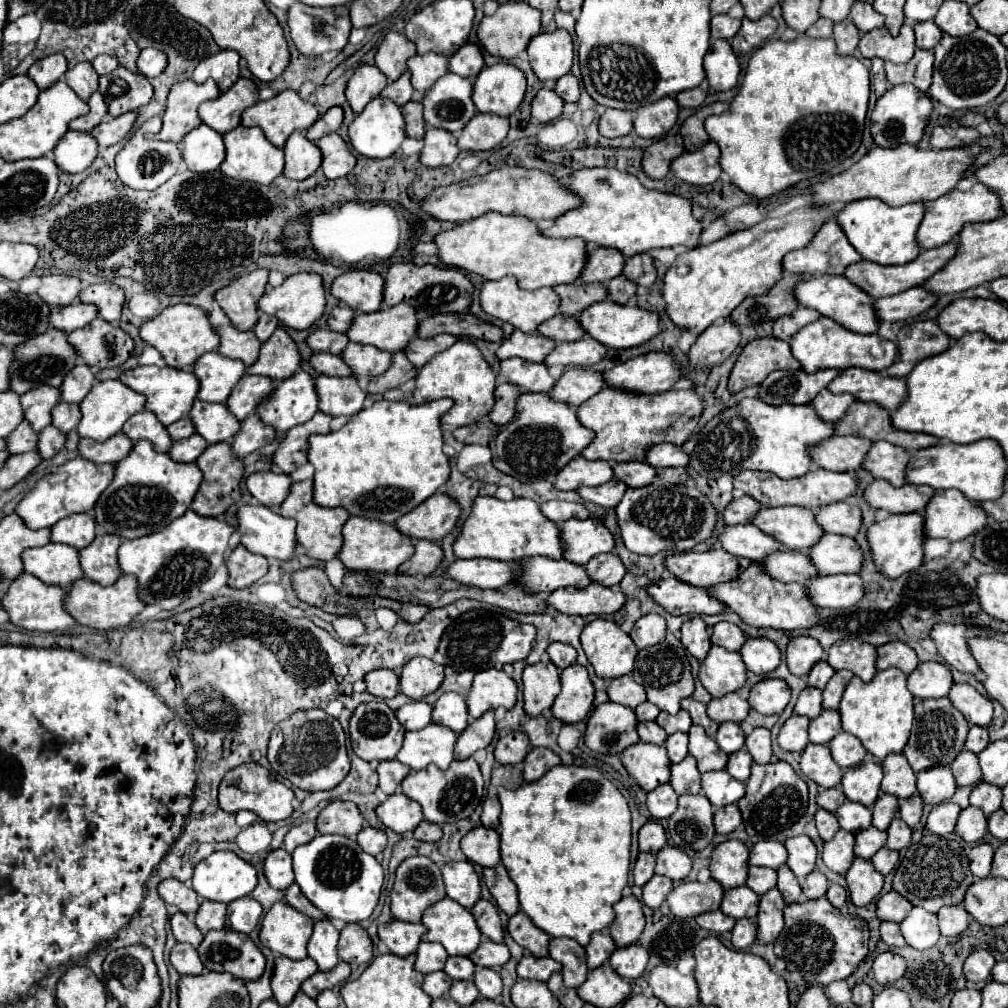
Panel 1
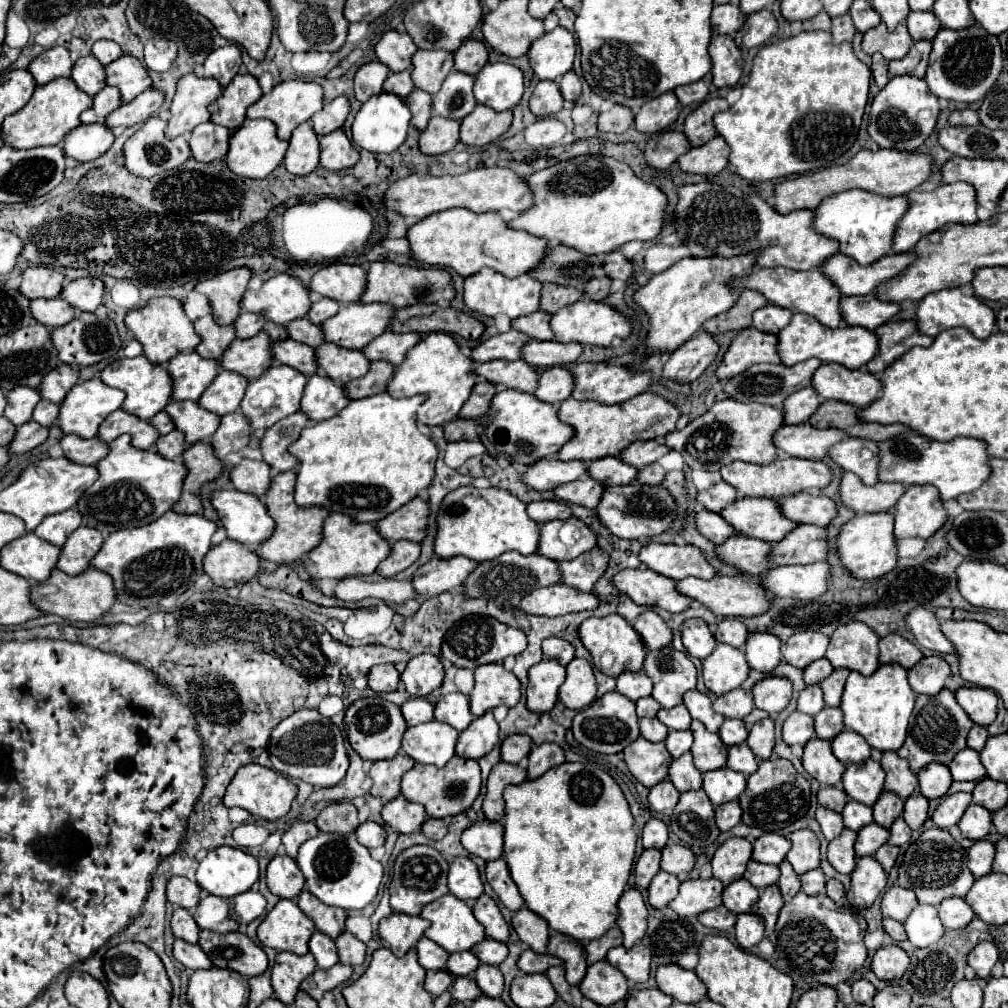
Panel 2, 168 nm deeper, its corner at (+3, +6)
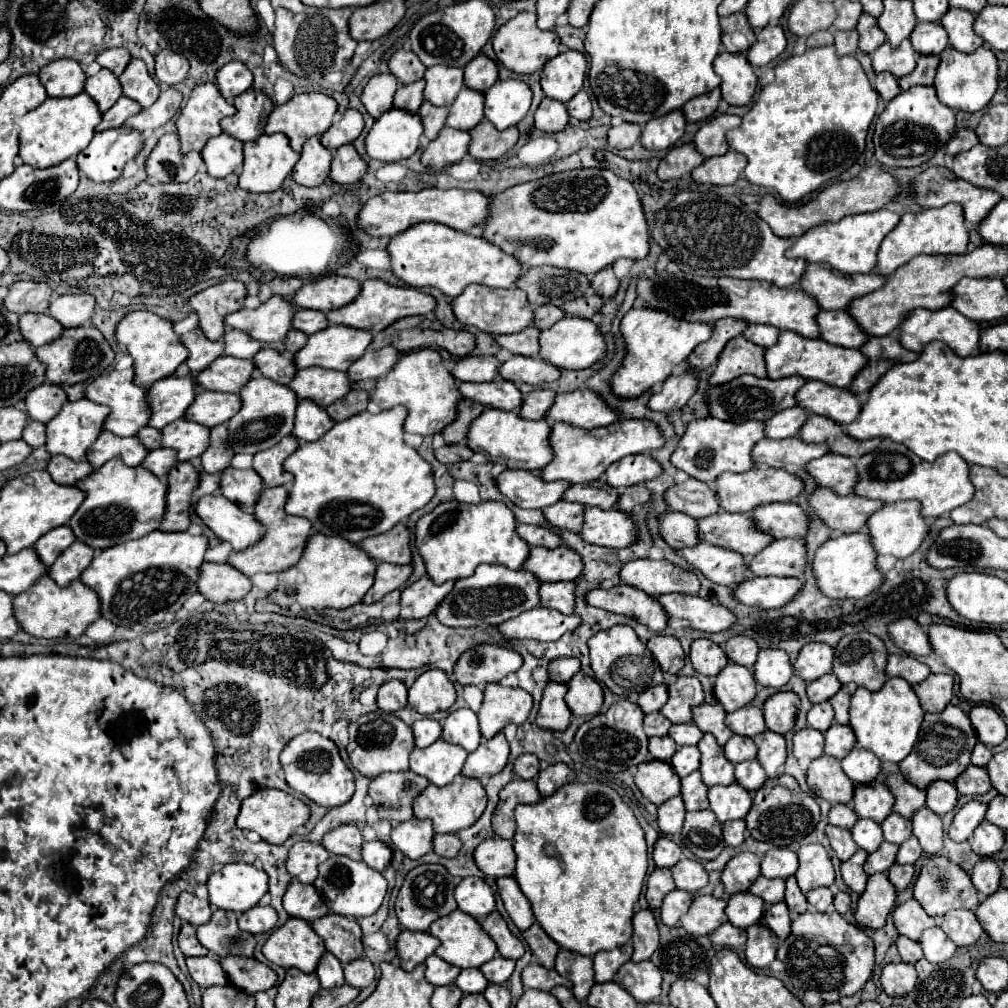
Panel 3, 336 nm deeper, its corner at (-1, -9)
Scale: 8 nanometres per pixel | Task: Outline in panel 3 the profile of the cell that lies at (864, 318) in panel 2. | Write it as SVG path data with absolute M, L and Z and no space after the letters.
M821 311L817 315L817 321L821 327L821 339L833 345L861 349L869 339L869 335L861 331L859 323L855 323L847 311Z

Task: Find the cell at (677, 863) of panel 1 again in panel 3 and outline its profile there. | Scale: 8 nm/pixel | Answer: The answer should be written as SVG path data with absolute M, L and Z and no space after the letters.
M683 857L673 867L673 881L675 881L675 887L677 889L697 891L697 889L701 889L701 887L707 885L707 871L703 869L701 861Z

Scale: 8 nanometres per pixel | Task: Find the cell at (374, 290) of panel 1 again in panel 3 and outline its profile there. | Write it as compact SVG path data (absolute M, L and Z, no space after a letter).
M323 277L319 281L305 283L293 301L303 309L317 309L329 313L353 303L361 293L361 283L351 277Z

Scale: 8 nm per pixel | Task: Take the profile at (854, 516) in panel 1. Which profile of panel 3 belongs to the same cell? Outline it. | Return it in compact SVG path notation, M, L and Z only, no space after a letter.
M769 503L753 511L753 519L761 531L769 531L775 539L805 537L809 531L809 515L797 503Z

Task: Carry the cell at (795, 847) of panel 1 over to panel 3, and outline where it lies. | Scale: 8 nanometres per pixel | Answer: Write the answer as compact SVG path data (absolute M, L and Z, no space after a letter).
M803 845L799 851L799 869L795 873L799 889L811 891L815 887L829 887L835 879L829 853L823 845Z

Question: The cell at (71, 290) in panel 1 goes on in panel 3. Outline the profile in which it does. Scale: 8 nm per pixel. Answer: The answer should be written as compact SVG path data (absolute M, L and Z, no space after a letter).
M17 281L17 283L13 283L9 287L9 295L5 297L3 303L5 303L5 307L9 311L15 311L19 315L23 315L23 313L47 313L53 295L55 295L55 291L47 283L41 283L41 281Z

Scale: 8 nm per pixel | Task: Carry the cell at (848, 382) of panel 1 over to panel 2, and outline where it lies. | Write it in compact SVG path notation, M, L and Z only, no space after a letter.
M821 364L811 378L811 388L825 400L839 400L863 408L879 396L879 380L865 368L847 370L839 364Z

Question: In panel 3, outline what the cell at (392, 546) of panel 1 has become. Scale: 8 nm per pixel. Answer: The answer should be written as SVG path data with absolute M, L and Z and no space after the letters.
M313 533L311 541L307 541L305 553L299 559L299 563L279 573L281 585L275 591L275 601L281 607L289 607L289 587L291 587L293 599L299 601L303 607L343 609L363 599L363 595L371 589L375 581L375 571L377 563L359 545L347 543L347 539L339 539L337 535Z

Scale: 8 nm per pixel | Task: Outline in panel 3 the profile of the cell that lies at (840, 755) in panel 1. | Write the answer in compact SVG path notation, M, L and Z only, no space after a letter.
M853 747L851 753L841 761L841 769L855 783L871 783L881 769L881 761L871 755L871 751L863 747Z

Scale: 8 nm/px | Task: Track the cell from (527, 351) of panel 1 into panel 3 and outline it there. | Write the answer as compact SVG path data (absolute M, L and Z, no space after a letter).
M493 355L487 357L463 357L457 361L455 369L451 371L457 381L495 381L499 379L499 365L501 361Z

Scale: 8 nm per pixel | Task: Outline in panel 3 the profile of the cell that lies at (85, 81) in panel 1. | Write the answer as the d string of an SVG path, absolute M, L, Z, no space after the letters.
M101 69L97 75L87 77L85 93L99 105L99 111L105 113L121 97L121 85L111 71Z

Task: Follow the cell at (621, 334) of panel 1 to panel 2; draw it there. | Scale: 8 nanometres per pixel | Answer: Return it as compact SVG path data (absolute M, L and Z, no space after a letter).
M579 300L575 304L569 304L567 308L561 308L551 318L551 330L555 334L555 340L563 344L577 342L583 346L611 346L615 340L625 340L631 334L631 324L623 314L603 302Z

